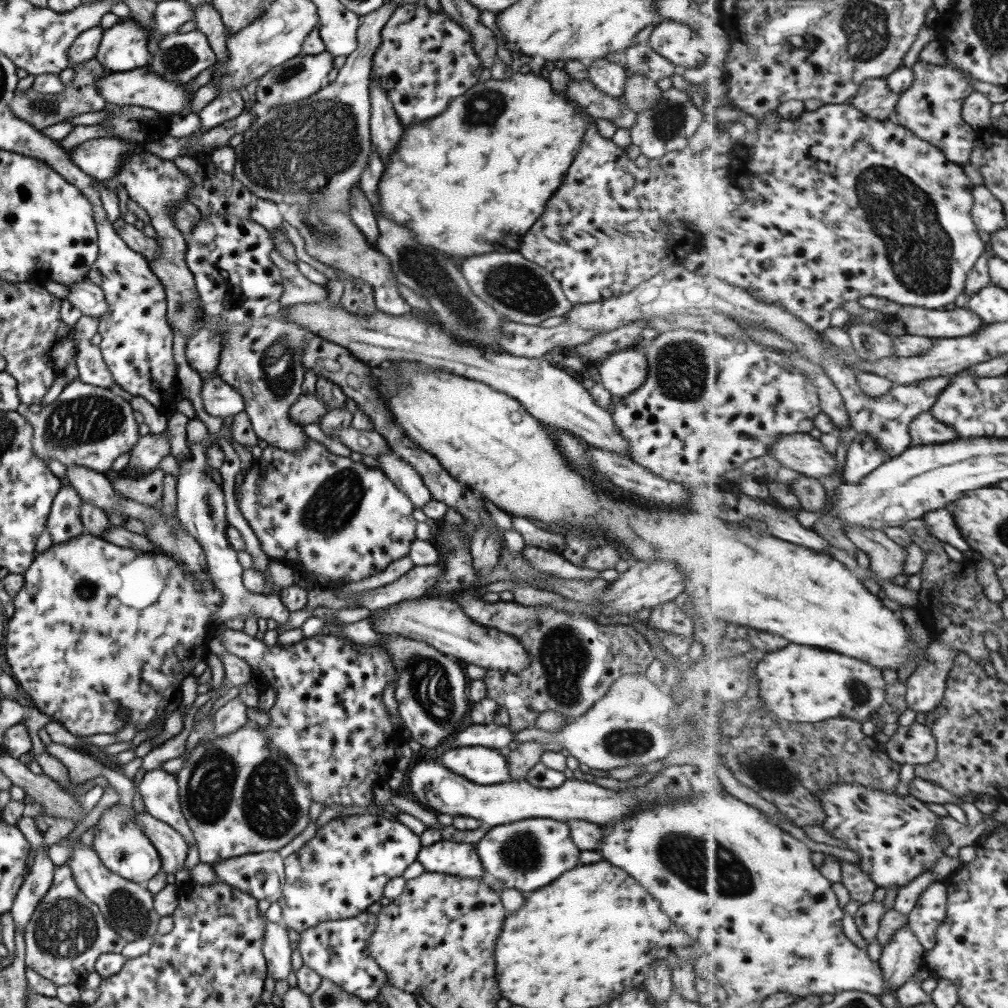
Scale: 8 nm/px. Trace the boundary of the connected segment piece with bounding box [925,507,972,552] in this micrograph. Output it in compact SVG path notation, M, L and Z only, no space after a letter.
M950 508L930 512L926 517L930 533L940 540L958 548L960 551L972 550L971 544L964 538L962 529Z

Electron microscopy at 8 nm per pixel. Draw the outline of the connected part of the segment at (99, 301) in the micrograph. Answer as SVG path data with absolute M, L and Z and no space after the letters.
M88 280L76 282L67 286L70 293L64 299L70 301L83 315L99 318L108 312L108 303L105 301L103 290Z

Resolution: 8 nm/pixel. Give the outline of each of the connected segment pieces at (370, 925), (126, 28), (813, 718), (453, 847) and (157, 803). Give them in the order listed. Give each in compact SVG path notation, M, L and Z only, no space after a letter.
M367 910L352 918L327 920L300 933L298 953L304 965L318 973L322 979L331 980L334 985L366 1004L380 1000L380 989L387 983L387 974L382 972L376 960L368 952L368 941L376 929L377 914Z
M132 19L116 23L104 30L95 56L97 61L112 72L126 72L149 64L149 36L143 24Z
M792 644L790 648L767 653L756 668L756 675L762 684L763 699L767 707L782 720L796 723L823 723L830 719L848 717L860 722L874 718L887 702L889 684L880 667L868 661L836 654L822 648L810 648L802 644Z
M440 840L430 846L422 846L417 860L428 872L466 878L486 877L480 855L473 843Z
M160 767L145 772L139 790L146 813L177 830L188 846L197 845L181 809L176 773L168 773Z

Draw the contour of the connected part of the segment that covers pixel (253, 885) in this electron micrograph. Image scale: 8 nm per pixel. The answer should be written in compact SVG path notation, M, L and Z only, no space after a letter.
M266 851L232 857L231 859L213 863L211 866L221 883L240 889L242 892L256 898L256 900L268 900L272 903L277 902L282 896L285 883L285 866L278 851Z

